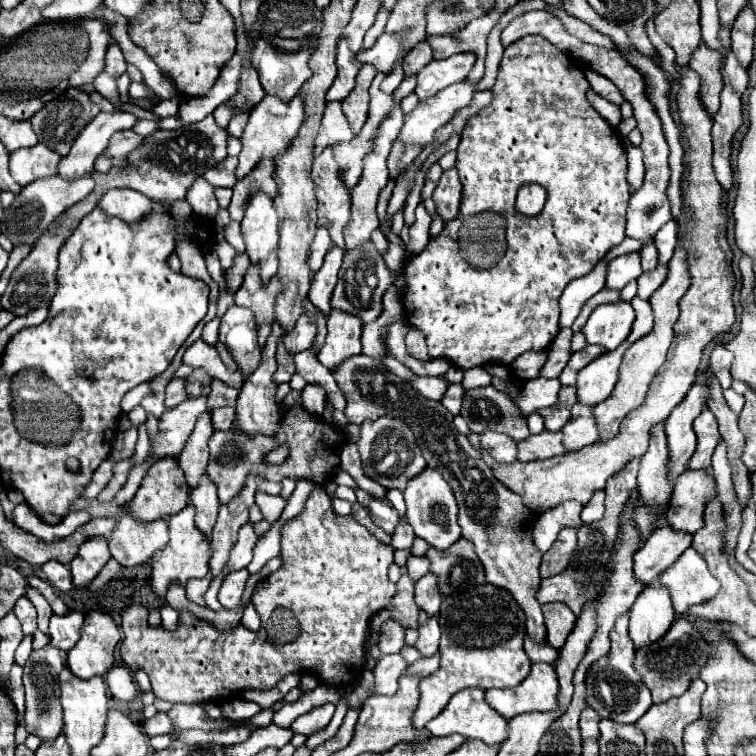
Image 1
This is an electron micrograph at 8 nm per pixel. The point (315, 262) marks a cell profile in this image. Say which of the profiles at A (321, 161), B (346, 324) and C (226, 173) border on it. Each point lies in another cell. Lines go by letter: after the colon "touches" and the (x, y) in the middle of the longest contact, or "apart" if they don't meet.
A: touches (328, 233)
B: apart
C: apart

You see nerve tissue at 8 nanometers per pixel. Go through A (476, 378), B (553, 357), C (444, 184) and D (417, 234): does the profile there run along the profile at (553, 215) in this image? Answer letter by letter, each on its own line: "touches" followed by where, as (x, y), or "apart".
A: touches (473, 367)
B: touches (553, 339)
C: touches (460, 198)
D: touches (421, 251)

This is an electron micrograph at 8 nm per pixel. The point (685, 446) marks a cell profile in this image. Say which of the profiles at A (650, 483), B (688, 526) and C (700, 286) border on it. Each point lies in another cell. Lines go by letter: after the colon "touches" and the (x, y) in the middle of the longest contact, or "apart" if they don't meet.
A: touches (668, 455)
B: touches (679, 475)
C: touches (678, 404)

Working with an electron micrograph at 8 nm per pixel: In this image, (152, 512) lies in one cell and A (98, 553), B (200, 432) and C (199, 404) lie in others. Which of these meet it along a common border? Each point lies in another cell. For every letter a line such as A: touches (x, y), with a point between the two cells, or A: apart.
A: apart
B: touches (184, 476)
C: touches (168, 457)

